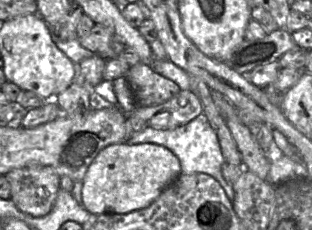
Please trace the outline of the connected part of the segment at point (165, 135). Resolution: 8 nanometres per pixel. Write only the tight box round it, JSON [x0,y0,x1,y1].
[127,113,227,184]

